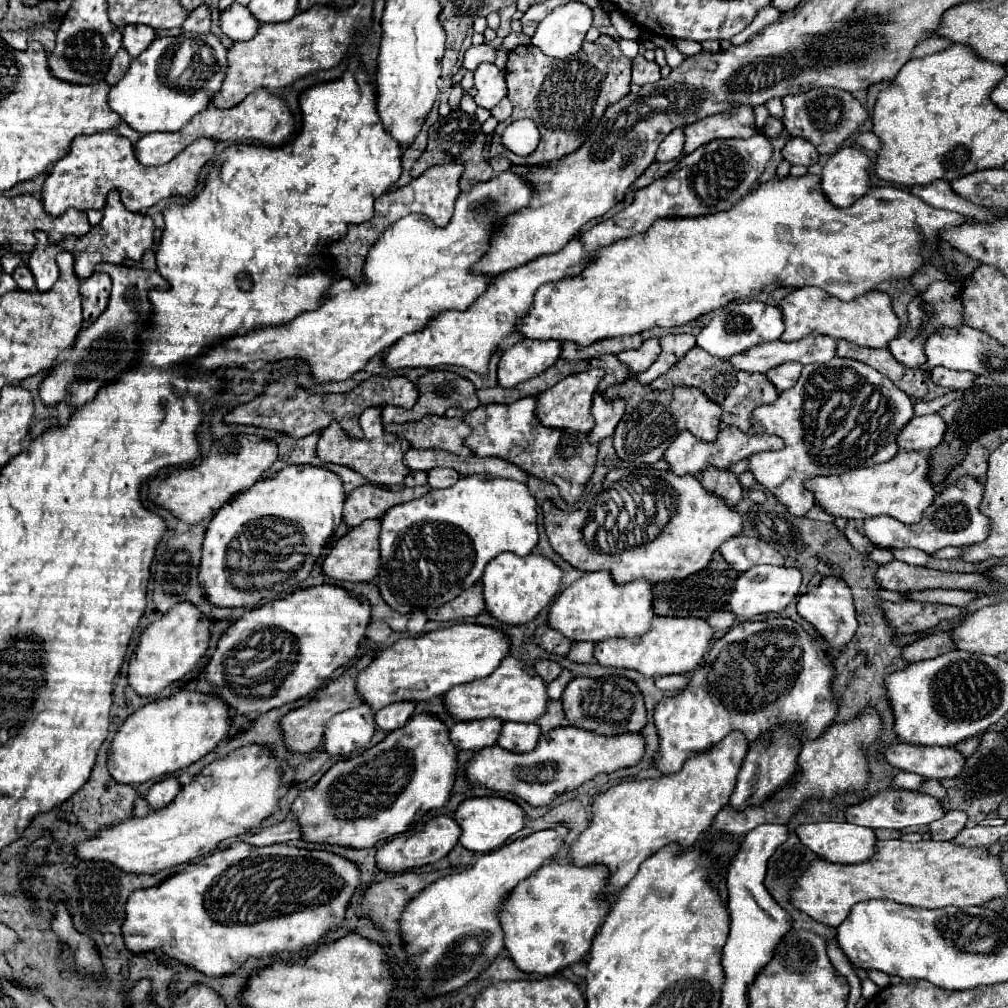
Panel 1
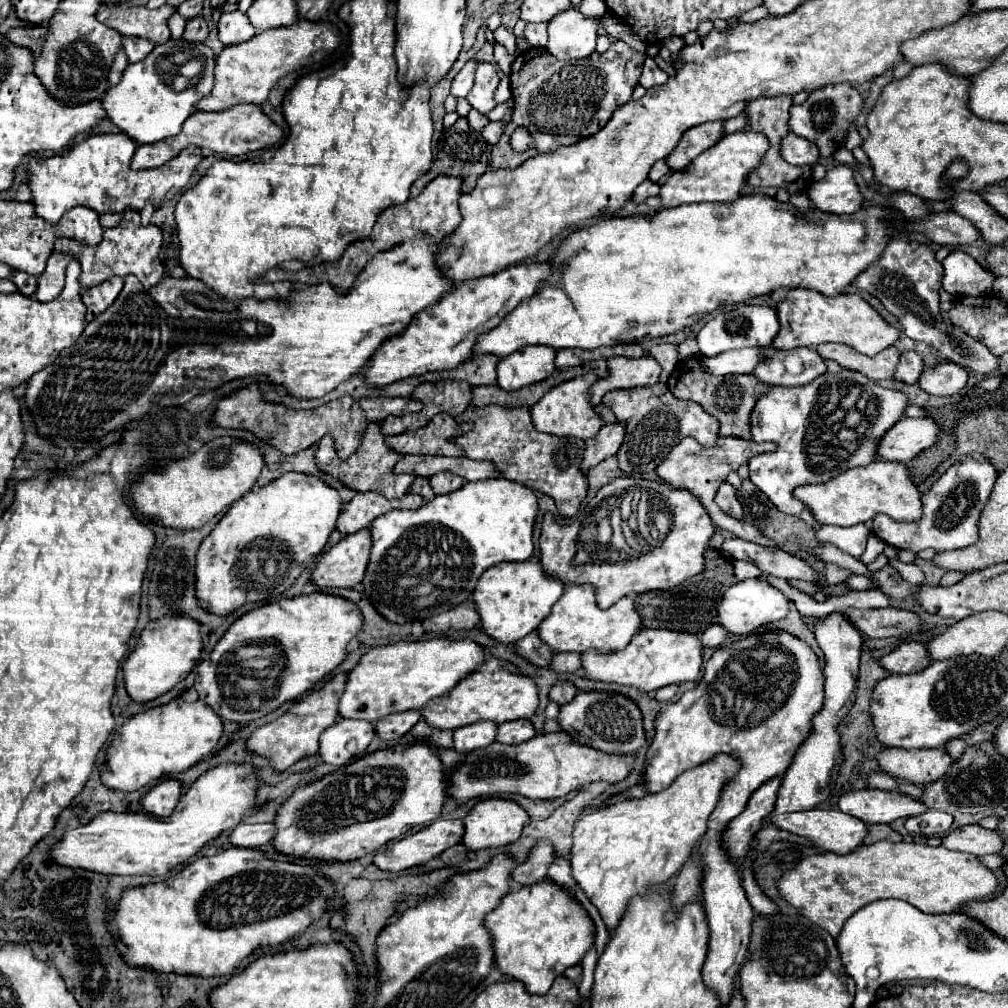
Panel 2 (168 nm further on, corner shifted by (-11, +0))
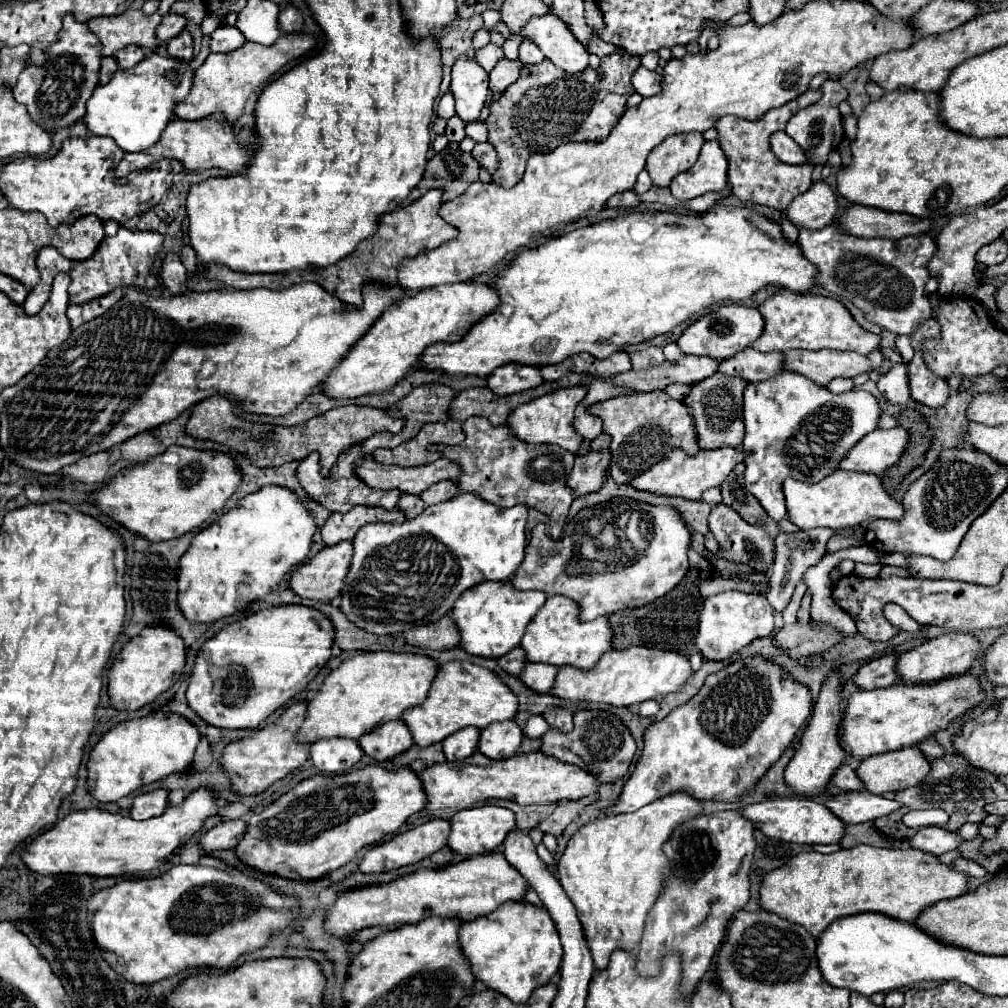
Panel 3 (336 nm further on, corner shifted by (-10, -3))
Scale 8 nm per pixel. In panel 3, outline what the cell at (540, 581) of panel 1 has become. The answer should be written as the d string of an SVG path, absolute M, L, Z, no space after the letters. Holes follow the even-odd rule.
M481 582L481 586L465 590L451 610L451 618L459 628L459 646L471 656L501 658L511 648L519 646L529 620L537 614L545 600L547 596L543 592L521 592L509 582Z

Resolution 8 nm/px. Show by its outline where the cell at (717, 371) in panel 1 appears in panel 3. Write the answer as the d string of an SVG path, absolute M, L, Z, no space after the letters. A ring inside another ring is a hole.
M713 374L713 378L705 378L697 384L693 384L691 394L685 398L691 406L691 414L695 418L697 428L697 440L701 450L715 450L723 446L731 446L741 450L745 426L743 426L743 390L745 380L725 376L725 374Z

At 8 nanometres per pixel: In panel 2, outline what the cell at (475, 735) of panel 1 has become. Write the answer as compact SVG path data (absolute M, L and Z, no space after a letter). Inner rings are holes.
M490 721L458 727L454 731L454 749L460 753L468 753L478 747L488 747L490 743L496 741L496 731L498 731L498 725Z

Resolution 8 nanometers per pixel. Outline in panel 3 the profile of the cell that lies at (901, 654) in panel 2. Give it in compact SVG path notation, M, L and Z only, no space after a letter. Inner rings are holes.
M881 656L877 660L871 660L869 664L861 666L857 674L851 678L853 684L859 690L875 690L885 686L895 686L899 682L899 676L893 674L897 656Z

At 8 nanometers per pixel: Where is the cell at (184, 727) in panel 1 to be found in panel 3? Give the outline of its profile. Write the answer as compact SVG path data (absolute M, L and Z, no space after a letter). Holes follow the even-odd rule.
M151 712L149 716L121 722L105 732L91 748L87 760L87 790L99 802L117 802L143 784L157 782L169 774L183 774L191 766L199 742L199 730L185 718L179 718L179 714Z

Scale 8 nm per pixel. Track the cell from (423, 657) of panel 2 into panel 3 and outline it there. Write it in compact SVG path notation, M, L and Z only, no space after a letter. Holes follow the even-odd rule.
M367 652L347 658L333 670L323 686L307 700L305 722L299 728L297 742L317 742L323 738L353 738L375 730L377 726L397 720L407 708L421 704L437 674L437 664L419 654Z

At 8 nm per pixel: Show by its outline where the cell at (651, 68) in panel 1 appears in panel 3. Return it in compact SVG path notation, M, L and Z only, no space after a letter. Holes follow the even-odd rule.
M639 66L635 70L633 78L631 78L631 84L633 84L637 94L641 94L643 98L649 98L649 96L653 96L653 94L657 94L661 90L661 86L659 86L661 84L661 76L657 72L651 72L651 70Z

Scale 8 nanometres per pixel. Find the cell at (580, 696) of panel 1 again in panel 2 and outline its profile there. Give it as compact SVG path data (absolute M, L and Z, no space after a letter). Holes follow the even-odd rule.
M578 691L570 703L560 707L558 723L564 731L574 735L582 743L598 747L606 753L634 753L646 743L642 711L630 697L622 693Z

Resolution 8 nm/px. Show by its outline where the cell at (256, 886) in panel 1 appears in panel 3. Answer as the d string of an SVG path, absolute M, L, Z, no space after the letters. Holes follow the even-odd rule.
M203 856L197 864L179 864L163 872L161 876L121 880L115 886L97 890L89 896L87 910L93 906L91 930L97 946L105 952L105 960L125 980L135 984L155 984L157 980L169 978L187 968L215 966L227 968L241 954L259 950L267 944L273 930L283 930L297 916L297 898L279 896L253 872L241 872L225 862Z

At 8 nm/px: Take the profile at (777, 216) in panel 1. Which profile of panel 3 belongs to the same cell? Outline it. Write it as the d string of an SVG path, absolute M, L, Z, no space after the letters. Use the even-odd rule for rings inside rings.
M715 204L705 214L623 214L573 230L515 256L491 282L491 286L497 286L497 294L501 294L501 306L493 310L489 318L477 322L461 342L429 346L429 350L421 354L421 370L443 370L449 376L461 378L487 378L495 368L509 362L545 366L563 362L579 352L603 360L625 346L641 344L673 330L711 304L749 298L767 284L793 292L809 292L815 284L815 276L817 270L803 258L799 246L789 244L775 222L747 208Z

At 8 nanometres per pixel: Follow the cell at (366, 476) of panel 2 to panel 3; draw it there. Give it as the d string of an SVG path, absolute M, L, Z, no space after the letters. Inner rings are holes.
M351 446L349 450L345 450L339 460L333 464L333 470L331 470L331 476L329 478L323 478L321 472L319 472L319 454L313 452L309 454L305 460L299 462L299 468L295 472L299 484L307 490L307 494L317 500L319 504L323 504L329 512L349 512L353 506L381 506L385 510L393 510L397 506L397 500L401 496L399 490L389 490L389 492L383 492L383 490L373 490L369 486L365 486L363 482L359 482L359 478L355 476L353 472L353 464L355 460L363 458L361 454L361 446Z

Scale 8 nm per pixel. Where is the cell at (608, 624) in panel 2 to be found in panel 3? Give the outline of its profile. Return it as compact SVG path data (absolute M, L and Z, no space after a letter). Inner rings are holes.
M551 596L535 614L535 618L531 618L519 646L525 650L527 662L543 662L553 666L569 664L581 670L589 670L607 650L611 650L611 636L613 632L607 616L595 618L591 622L579 622L579 608L573 600L565 596Z

